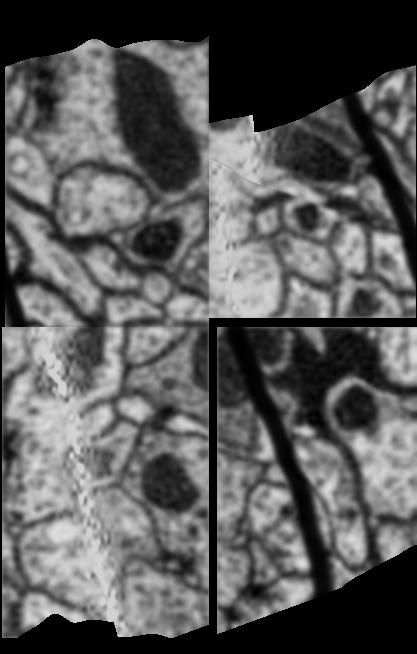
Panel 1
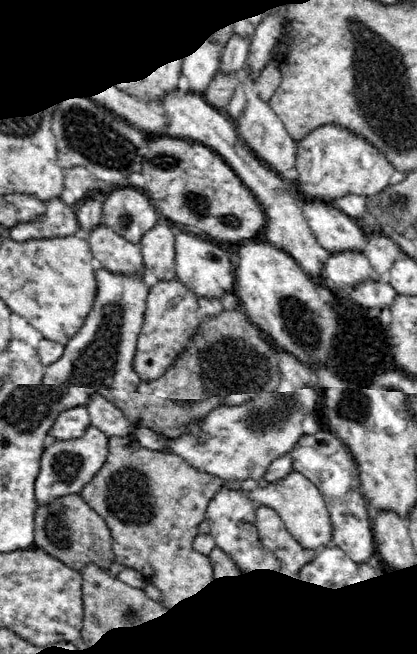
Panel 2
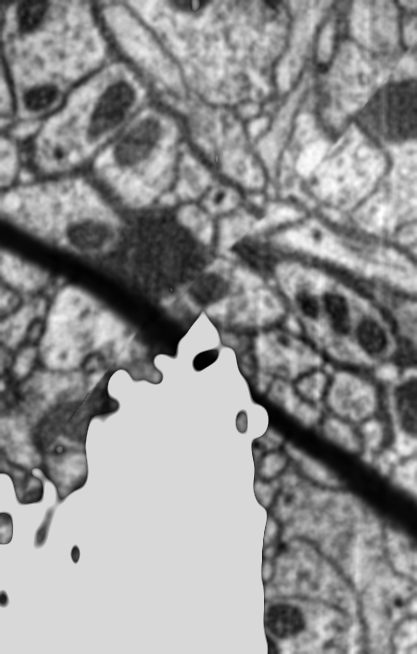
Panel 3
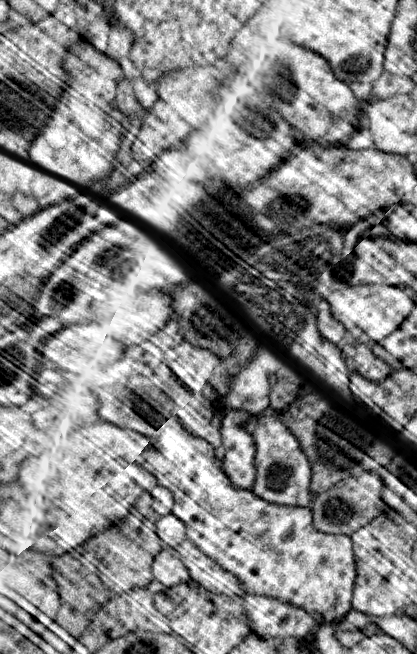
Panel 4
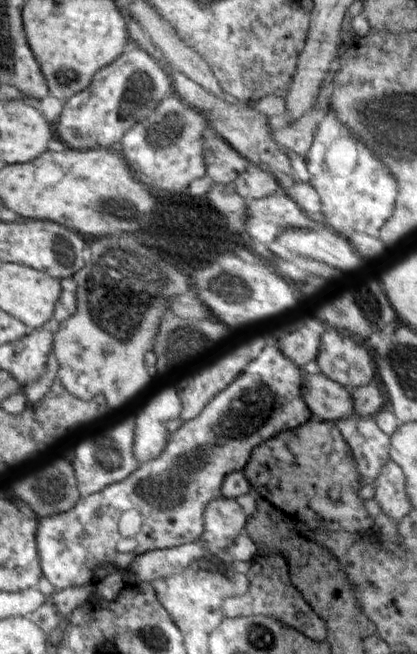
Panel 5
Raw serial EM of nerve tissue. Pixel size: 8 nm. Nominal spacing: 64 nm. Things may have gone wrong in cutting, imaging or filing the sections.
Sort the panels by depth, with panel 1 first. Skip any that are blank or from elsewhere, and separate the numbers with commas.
1, 2, 5, 3, 4

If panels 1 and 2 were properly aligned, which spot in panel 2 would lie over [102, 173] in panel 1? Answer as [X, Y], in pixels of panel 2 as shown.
[337, 142]

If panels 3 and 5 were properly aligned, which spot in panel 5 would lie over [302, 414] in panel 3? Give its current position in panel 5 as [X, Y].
[297, 375]

